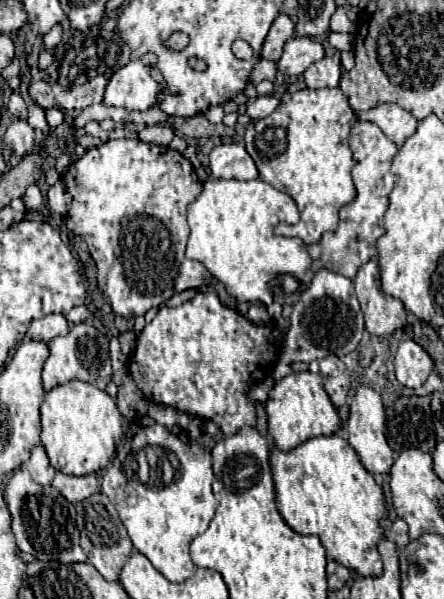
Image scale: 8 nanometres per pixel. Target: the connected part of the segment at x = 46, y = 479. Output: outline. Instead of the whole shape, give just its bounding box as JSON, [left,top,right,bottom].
[27,445,55,485]

